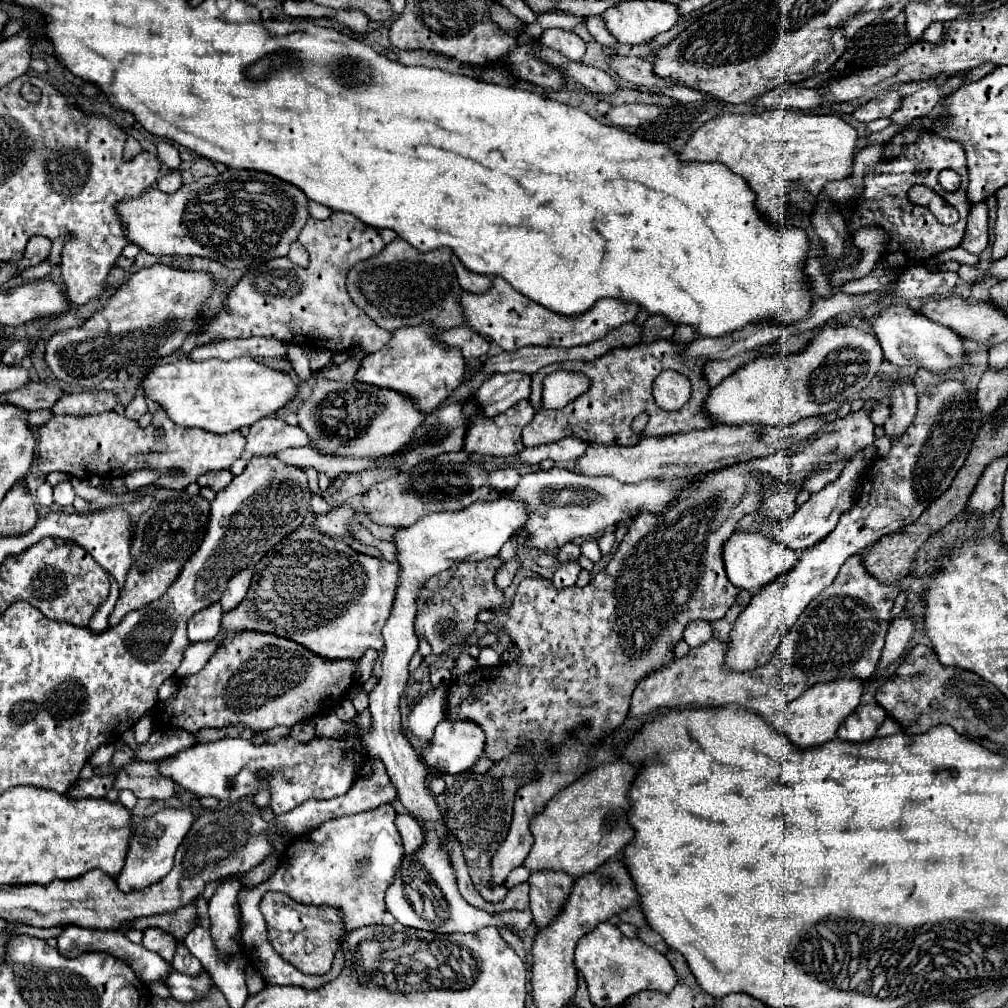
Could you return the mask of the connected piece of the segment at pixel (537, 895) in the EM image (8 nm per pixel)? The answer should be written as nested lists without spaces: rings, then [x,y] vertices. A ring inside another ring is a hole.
[[[536,870],[530,874],[530,910],[538,928],[544,928],[560,912],[574,878],[562,870]]]

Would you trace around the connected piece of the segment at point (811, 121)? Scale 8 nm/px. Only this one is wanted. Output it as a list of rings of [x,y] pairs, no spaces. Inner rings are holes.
[[[762,110],[762,112],[744,112],[744,114],[722,114],[718,118],[708,120],[700,126],[688,140],[686,148],[680,152],[682,160],[706,160],[706,162],[722,162],[734,174],[742,176],[750,188],[756,192],[756,206],[770,218],[774,224],[782,222],[782,214],[792,212],[792,204],[788,198],[790,182],[800,182],[806,190],[818,194],[820,188],[830,180],[844,180],[852,172],[854,150],[858,144],[856,130],[834,114],[804,114],[800,110]]]

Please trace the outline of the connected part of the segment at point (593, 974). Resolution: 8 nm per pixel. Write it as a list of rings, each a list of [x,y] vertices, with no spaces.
[[[600,922],[592,932],[582,936],[576,944],[574,964],[588,984],[590,1000],[594,1006],[618,1006],[626,998],[642,990],[670,992],[678,978],[664,954],[644,944],[640,938],[624,936],[614,924]]]

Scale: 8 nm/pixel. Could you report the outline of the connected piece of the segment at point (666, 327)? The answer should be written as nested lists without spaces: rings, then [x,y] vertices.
[[[650,316],[642,326],[642,342],[656,342],[666,340],[674,334],[674,326],[668,324],[662,316]]]

